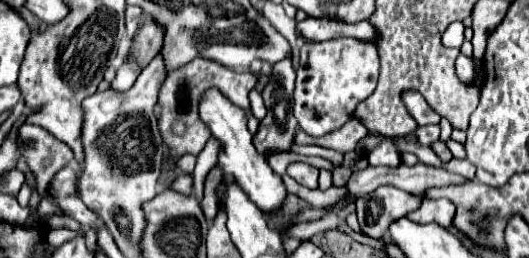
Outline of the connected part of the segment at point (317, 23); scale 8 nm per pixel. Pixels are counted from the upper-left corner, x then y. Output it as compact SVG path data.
M330 16L308 18L304 22L298 22L296 28L298 28L300 36L304 36L306 40L312 40L312 42L338 37L355 37L368 41L378 38L378 33L374 32L372 26L368 26L366 22L350 24L340 18L330 18Z

